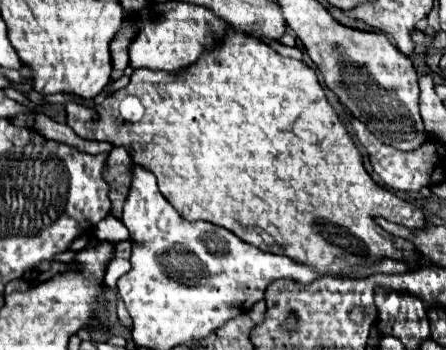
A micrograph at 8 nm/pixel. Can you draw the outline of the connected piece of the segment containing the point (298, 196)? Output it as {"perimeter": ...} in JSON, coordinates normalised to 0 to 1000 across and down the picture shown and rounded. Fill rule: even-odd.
{"perimeter":[[[522,83],[509,89],[500,123],[491,123],[482,146],[455,151],[446,163],[446,174],[437,186],[428,186],[410,214],[383,214],[383,209],[370,209],[370,203],[339,203],[339,197],[307,197],[294,214],[294,231],[276,260],[253,266],[249,277],[240,277],[226,300],[209,306],[209,311],[195,311],[195,306],[173,300],[173,294],[155,294],[150,300],[150,357],[186,397],[244,403],[258,420],[285,426],[285,437],[298,449],[298,460],[307,471],[325,477],[330,489],[343,489],[343,500],[352,506],[352,529],[357,529],[361,557],[397,597],[397,609],[410,626],[419,626],[419,631],[469,631],[478,643],[504,649],[509,660],[531,671],[540,689],[563,694],[585,717],[643,729],[648,740],[657,740],[675,757],[702,763],[715,786],[760,791],[774,774],[783,774],[787,763],[823,763],[827,751],[836,751],[836,740],[854,740],[854,729],[872,729],[872,740],[939,740],[939,717],[926,711],[922,689],[913,694],[908,683],[895,683],[895,677],[881,677],[881,671],[863,666],[841,637],[841,620],[859,620],[868,631],[881,631],[881,637],[895,637],[895,643],[908,643],[908,649],[926,649],[930,660],[948,660],[953,649],[962,649],[953,609],[944,597],[935,597],[930,586],[895,569],[890,557],[881,557],[877,546],[859,540],[854,529],[845,529],[836,517],[836,506],[814,477],[814,443],[809,443],[805,420],[791,409],[778,363],[769,357],[756,317],[733,289],[729,260],[715,243],[711,209],[702,197],[693,197],[670,169],[630,163],[603,129],[585,123],[581,111],[572,111],[554,94],[536,94],[536,89],[522,89]],[[271,271],[307,271],[316,283],[316,294],[325,306],[325,329],[312,351],[285,351],[285,346],[271,340],[271,329],[267,329]]]}

